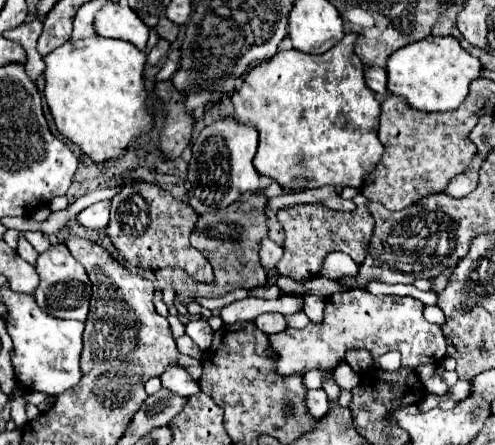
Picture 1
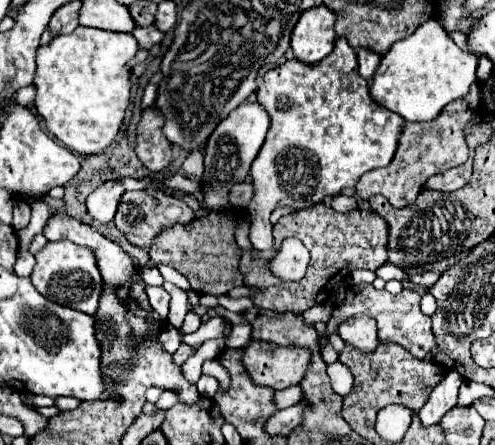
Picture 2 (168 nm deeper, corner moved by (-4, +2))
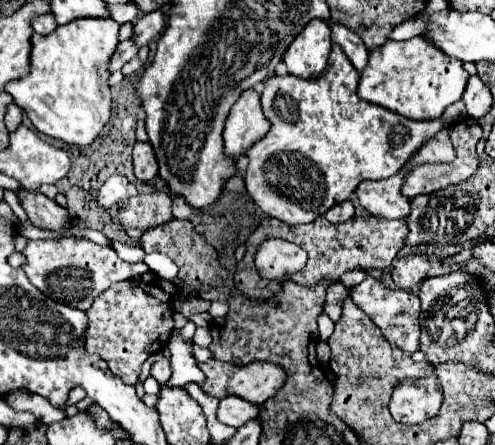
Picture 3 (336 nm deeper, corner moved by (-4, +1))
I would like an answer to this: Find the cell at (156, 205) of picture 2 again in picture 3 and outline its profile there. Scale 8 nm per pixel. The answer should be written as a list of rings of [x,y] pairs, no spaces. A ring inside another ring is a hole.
[[[162,191],[134,195],[122,203],[122,207],[118,211],[118,219],[124,227],[124,231],[132,239],[138,241],[144,231],[152,229],[154,225],[168,223],[170,219],[174,219],[170,209],[172,209],[172,199],[170,199],[170,195],[166,195]]]

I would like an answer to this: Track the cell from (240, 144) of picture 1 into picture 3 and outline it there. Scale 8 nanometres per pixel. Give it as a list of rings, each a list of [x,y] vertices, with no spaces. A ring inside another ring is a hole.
[[[250,89],[240,95],[240,99],[232,105],[226,127],[224,127],[224,155],[232,161],[238,161],[240,153],[246,153],[264,133],[268,133],[270,121],[264,117],[260,107],[260,95]]]

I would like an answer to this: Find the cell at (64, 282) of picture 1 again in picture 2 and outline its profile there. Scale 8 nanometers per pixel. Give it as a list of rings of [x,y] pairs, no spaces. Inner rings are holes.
[[[60,240],[60,242],[46,242],[46,246],[38,250],[34,256],[36,256],[36,266],[32,270],[30,280],[42,296],[86,314],[94,314],[98,310],[98,300],[104,288],[104,280],[100,276],[96,256],[90,248],[78,246],[70,240]]]

